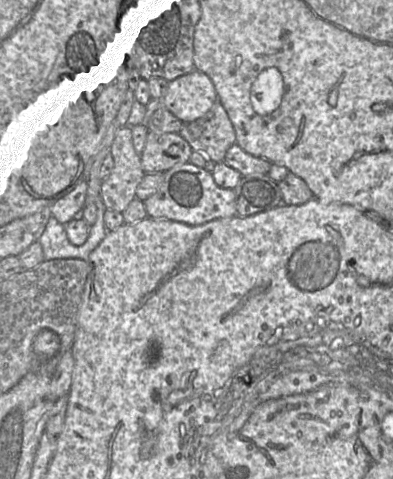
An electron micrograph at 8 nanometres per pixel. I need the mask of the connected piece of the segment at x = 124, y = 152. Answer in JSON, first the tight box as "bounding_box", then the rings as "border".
{"bounding_box":[100,125,145,212],"border":[[[129,125],[116,128],[110,151],[114,165],[101,182],[100,198],[106,209],[123,212],[136,197],[136,188],[145,173],[133,147]]]}

